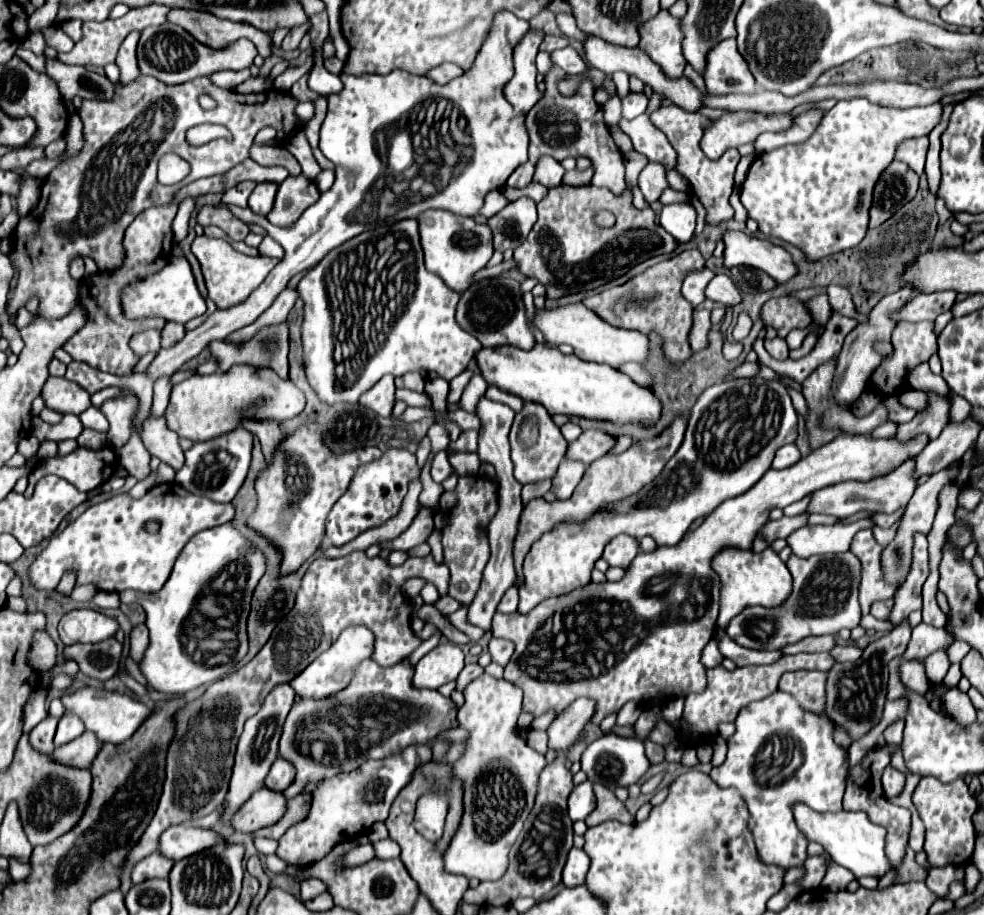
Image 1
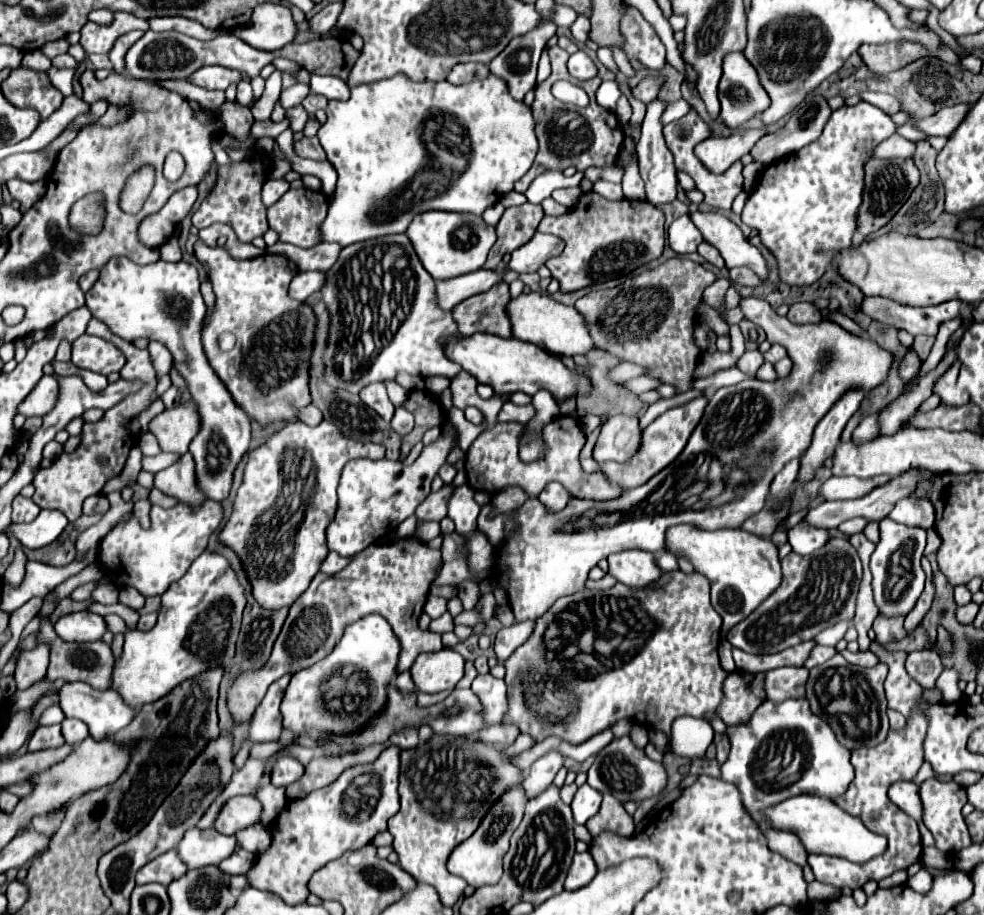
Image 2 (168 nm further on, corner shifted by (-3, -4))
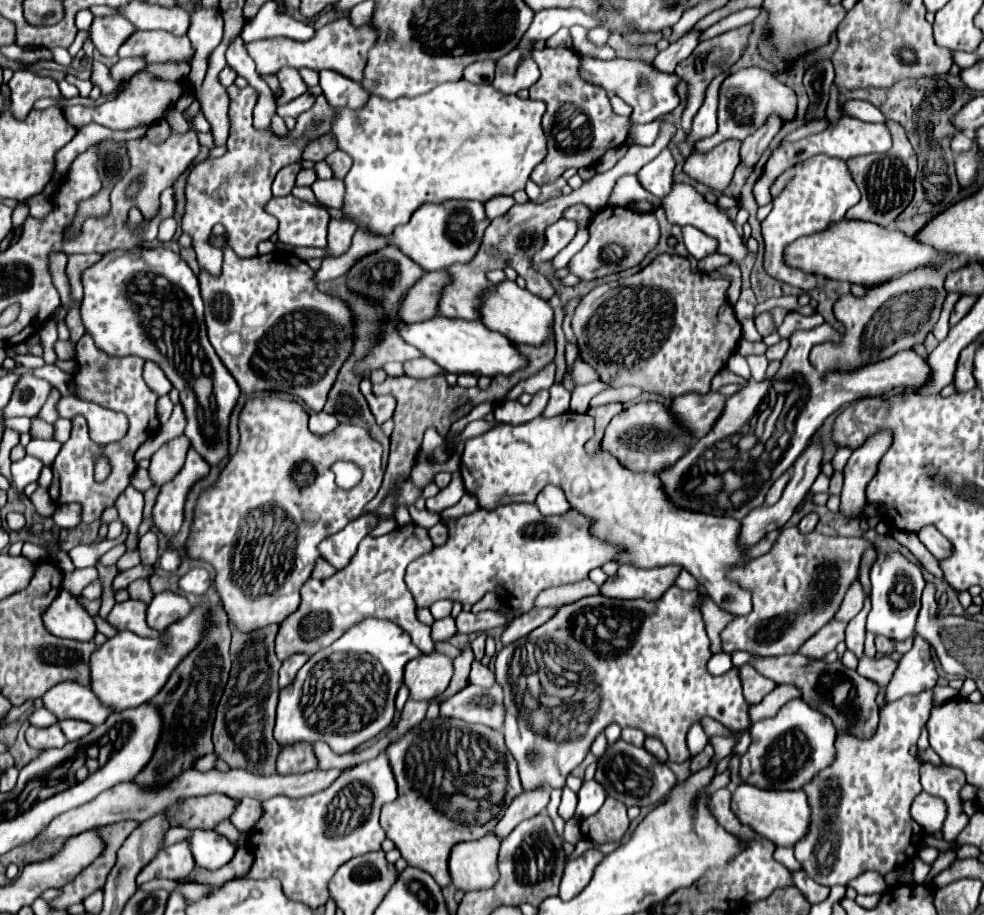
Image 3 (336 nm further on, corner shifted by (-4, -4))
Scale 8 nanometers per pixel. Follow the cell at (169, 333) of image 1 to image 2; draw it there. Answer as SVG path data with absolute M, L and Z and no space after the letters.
M151 342L149 344L149 354L153 360L153 368L157 370L157 374L167 374L171 364L173 364L173 356L169 352L169 348L165 344L159 342Z

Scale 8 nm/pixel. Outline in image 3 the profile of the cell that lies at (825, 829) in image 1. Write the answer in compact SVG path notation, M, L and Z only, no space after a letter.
M740 784L732 792L732 812L742 820L744 826L750 826L756 834L772 840L776 846L792 848L800 838L806 836L810 824L810 808L806 794L800 790L760 790L750 784Z

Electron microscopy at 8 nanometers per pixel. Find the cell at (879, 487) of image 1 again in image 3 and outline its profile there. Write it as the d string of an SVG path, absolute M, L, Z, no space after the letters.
M926 526L918 538L936 556L936 560L946 560L952 554L952 544L934 526Z

